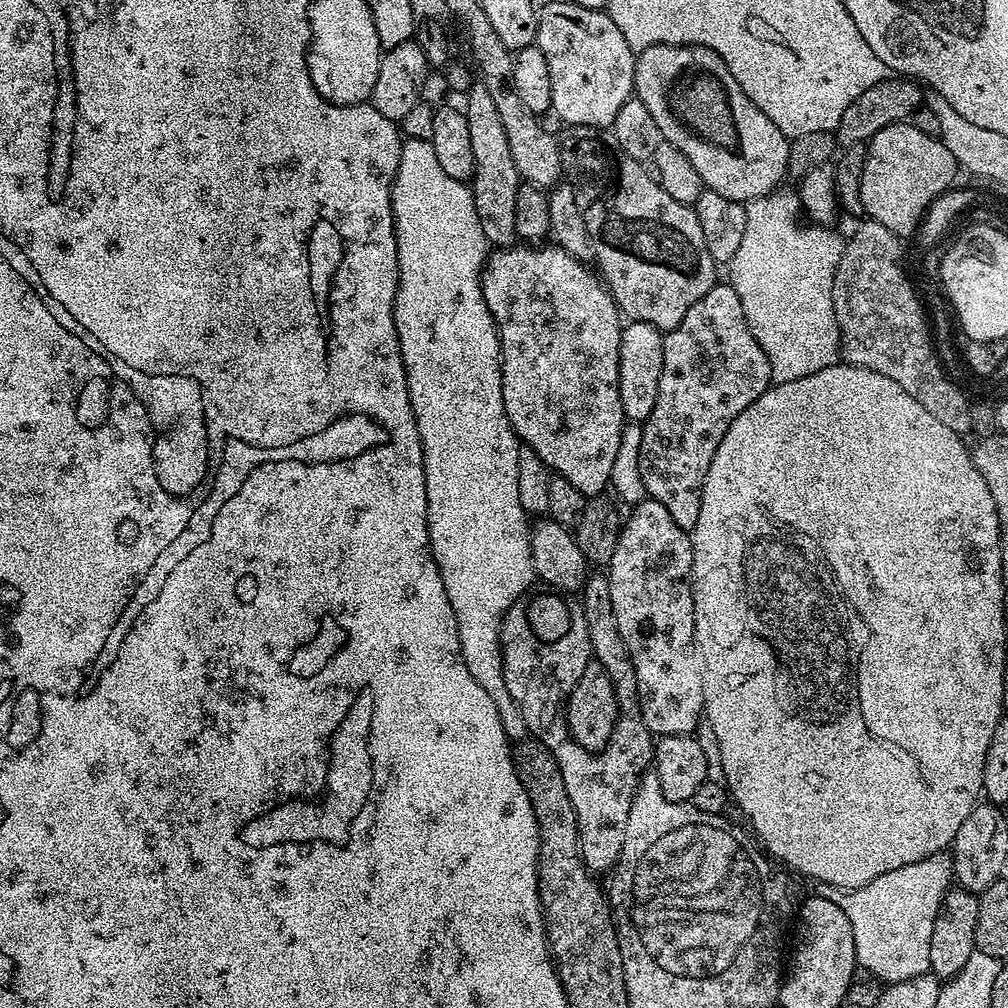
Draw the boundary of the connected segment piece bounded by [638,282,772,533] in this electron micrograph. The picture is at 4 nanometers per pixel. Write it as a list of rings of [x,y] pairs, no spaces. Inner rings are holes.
[[[717,282],[706,295],[698,298],[698,302],[694,302],[694,306],[690,306],[690,310],[686,310],[686,318],[682,318],[676,328],[667,329],[662,354],[662,378],[658,382],[658,402],[654,402],[654,410],[650,410],[647,420],[642,424],[642,450],[638,450],[638,471],[642,473],[645,493],[651,499],[662,502],[670,518],[674,518],[674,522],[678,522],[684,532],[691,533],[692,528],[698,526],[698,510],[702,510],[702,485],[706,470],[710,470],[710,462],[714,462],[714,450],[718,450],[718,442],[722,442],[726,430],[730,430],[730,422],[734,422],[734,418],[738,418],[738,414],[742,414],[742,410],[746,410],[746,406],[758,399],[771,384],[772,367],[768,361],[768,353],[762,350],[762,346],[758,346],[758,338],[754,338],[746,322],[746,314],[742,310],[742,302],[731,284]]]

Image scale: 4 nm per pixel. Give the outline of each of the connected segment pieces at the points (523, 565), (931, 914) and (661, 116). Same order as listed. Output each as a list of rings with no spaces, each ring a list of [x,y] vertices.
[[[405,139],[400,146],[400,161],[398,162],[398,172],[392,183],[392,217],[396,223],[396,245],[398,246],[398,266],[400,267],[400,285],[396,291],[396,305],[394,306],[394,322],[396,323],[396,333],[398,333],[398,342],[400,343],[400,353],[402,354],[402,362],[406,370],[406,386],[410,394],[410,406],[414,410],[414,418],[418,426],[418,434],[422,450],[424,451],[424,473],[426,474],[426,502],[428,503],[428,544],[432,547],[432,557],[438,566],[438,570],[442,574],[442,586],[446,586],[446,598],[450,598],[450,610],[454,610],[454,618],[458,622],[458,638],[462,642],[462,658],[466,662],[466,670],[470,670],[470,678],[474,678],[474,682],[478,682],[478,686],[482,686],[482,690],[486,690],[486,694],[490,694],[494,706],[498,706],[498,718],[502,718],[502,726],[504,732],[508,736],[509,741],[523,741],[529,735],[526,722],[522,718],[522,710],[514,702],[514,698],[510,698],[510,690],[506,690],[506,678],[504,677],[504,663],[502,662],[502,654],[500,653],[500,621],[504,615],[510,610],[510,606],[515,604],[533,587],[532,579],[537,579],[538,573],[534,570],[534,558],[530,554],[530,520],[522,510],[522,506],[518,502],[518,450],[521,448],[521,443],[516,439],[516,431],[510,426],[510,422],[506,418],[506,410],[502,402],[502,374],[500,373],[500,335],[496,333],[496,323],[490,314],[490,310],[486,304],[486,298],[482,292],[480,285],[484,275],[484,265],[490,255],[490,245],[486,238],[486,234],[482,232],[481,223],[479,222],[478,213],[475,210],[475,202],[473,191],[465,181],[455,180],[450,178],[450,174],[446,174],[446,170],[442,170],[442,166],[438,162],[438,154],[434,154],[434,146],[431,140],[410,140]]]
[[[947,851],[930,854],[930,858],[922,858],[922,862],[910,862],[910,866],[898,866],[898,870],[890,870],[886,874],[874,878],[874,882],[866,882],[866,886],[857,888],[832,888],[830,899],[837,904],[850,918],[850,930],[854,932],[854,954],[857,965],[864,968],[876,980],[884,980],[885,985],[901,984],[913,980],[915,976],[923,976],[930,969],[930,940],[934,932],[935,920],[940,917],[950,885],[953,883],[952,858]]]
[[[659,44],[658,46],[650,46],[636,57],[636,73],[634,74],[632,86],[635,99],[645,103],[646,110],[650,110],[650,115],[654,117],[654,123],[657,124],[658,130],[662,130],[664,143],[678,146],[678,150],[682,150],[682,154],[686,154],[686,158],[690,158],[690,163],[694,166],[694,170],[698,170],[707,191],[722,194],[722,198],[747,202],[757,200],[760,196],[766,196],[769,192],[777,191],[781,187],[780,179],[785,179],[788,176],[789,137],[784,136],[782,130],[778,130],[778,126],[774,126],[774,122],[770,122],[770,118],[766,118],[766,114],[762,114],[762,110],[758,110],[758,106],[754,106],[754,102],[750,102],[750,98],[746,98],[742,86],[738,86],[734,74],[730,74],[726,62],[722,62],[722,58],[714,50],[703,48],[697,44]]]

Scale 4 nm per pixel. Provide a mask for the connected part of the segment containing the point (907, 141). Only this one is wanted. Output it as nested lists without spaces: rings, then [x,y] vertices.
[[[905,122],[878,130],[867,142],[866,166],[862,166],[862,206],[871,219],[901,238],[911,237],[928,207],[953,187],[958,165],[944,141]]]

